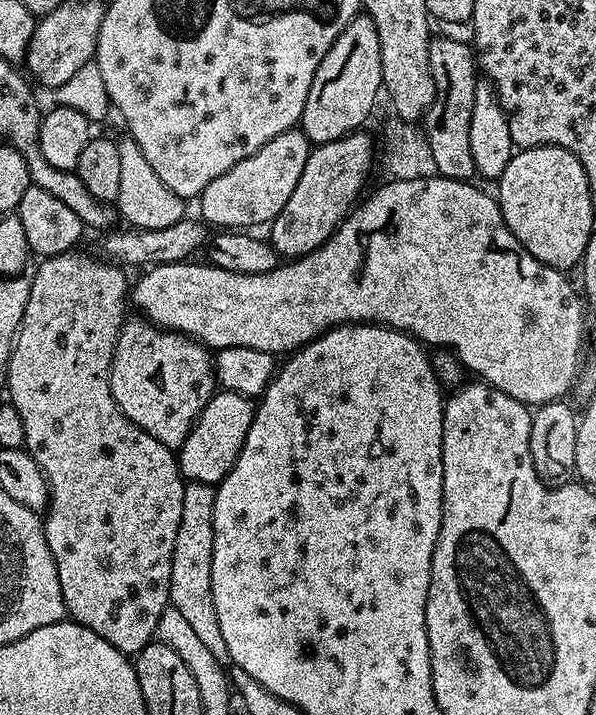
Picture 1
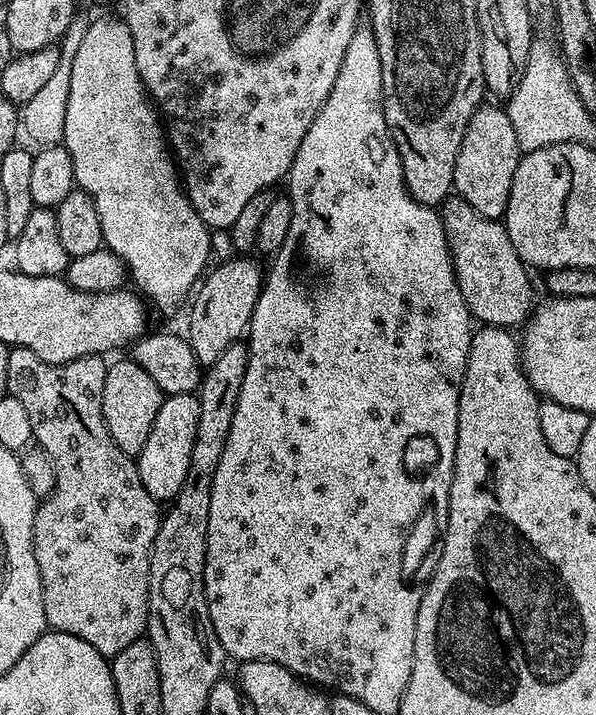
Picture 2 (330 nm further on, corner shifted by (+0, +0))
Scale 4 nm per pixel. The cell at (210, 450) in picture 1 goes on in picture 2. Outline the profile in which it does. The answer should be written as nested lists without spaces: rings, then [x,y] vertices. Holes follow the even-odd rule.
[[[190,392],[165,396],[160,403],[158,418],[154,418],[150,438],[146,438],[136,460],[142,486],[146,486],[148,493],[158,502],[175,501],[178,490],[182,490],[182,482],[186,482],[186,474],[190,470],[190,450],[194,450],[196,441],[199,409],[199,399]]]

